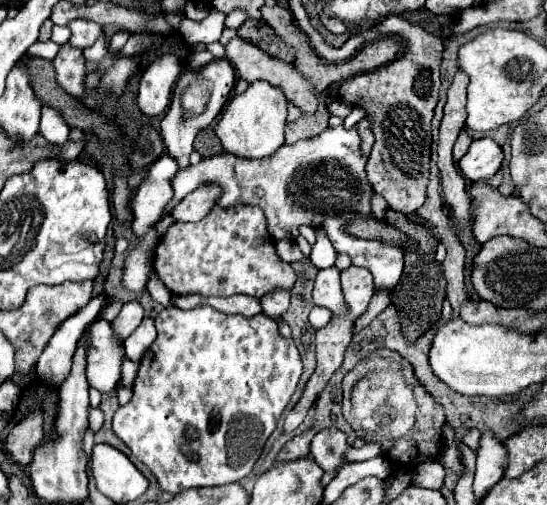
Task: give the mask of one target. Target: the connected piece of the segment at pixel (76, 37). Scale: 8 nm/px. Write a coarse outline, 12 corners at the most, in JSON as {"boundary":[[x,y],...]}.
{"boundary":[[72,20],[68,28],[72,48],[92,46],[102,26],[88,20]]}

